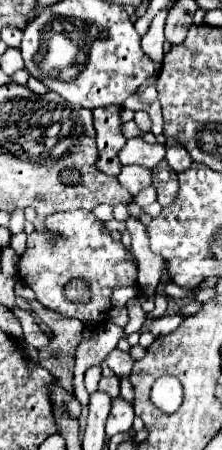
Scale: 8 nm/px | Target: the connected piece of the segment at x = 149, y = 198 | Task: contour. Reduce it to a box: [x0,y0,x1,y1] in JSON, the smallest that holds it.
[135,186,157,206]

